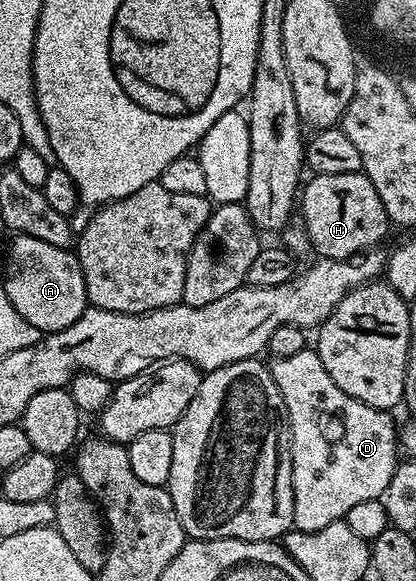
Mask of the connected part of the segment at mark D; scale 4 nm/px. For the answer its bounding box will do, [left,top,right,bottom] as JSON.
[269,347,399,533]

